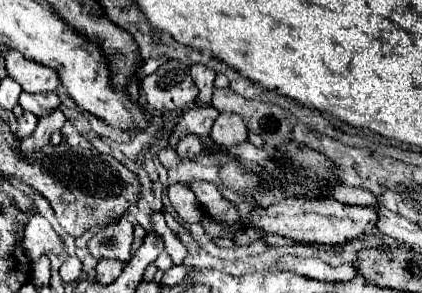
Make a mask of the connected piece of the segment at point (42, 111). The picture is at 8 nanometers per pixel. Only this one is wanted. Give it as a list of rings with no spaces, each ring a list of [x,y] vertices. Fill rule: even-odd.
[[[21,93],[19,97],[19,105],[23,107],[23,111],[29,111],[37,117],[45,117],[49,115],[51,111],[55,111],[59,107],[59,97],[55,93],[39,93],[39,95],[33,95],[33,93]]]

